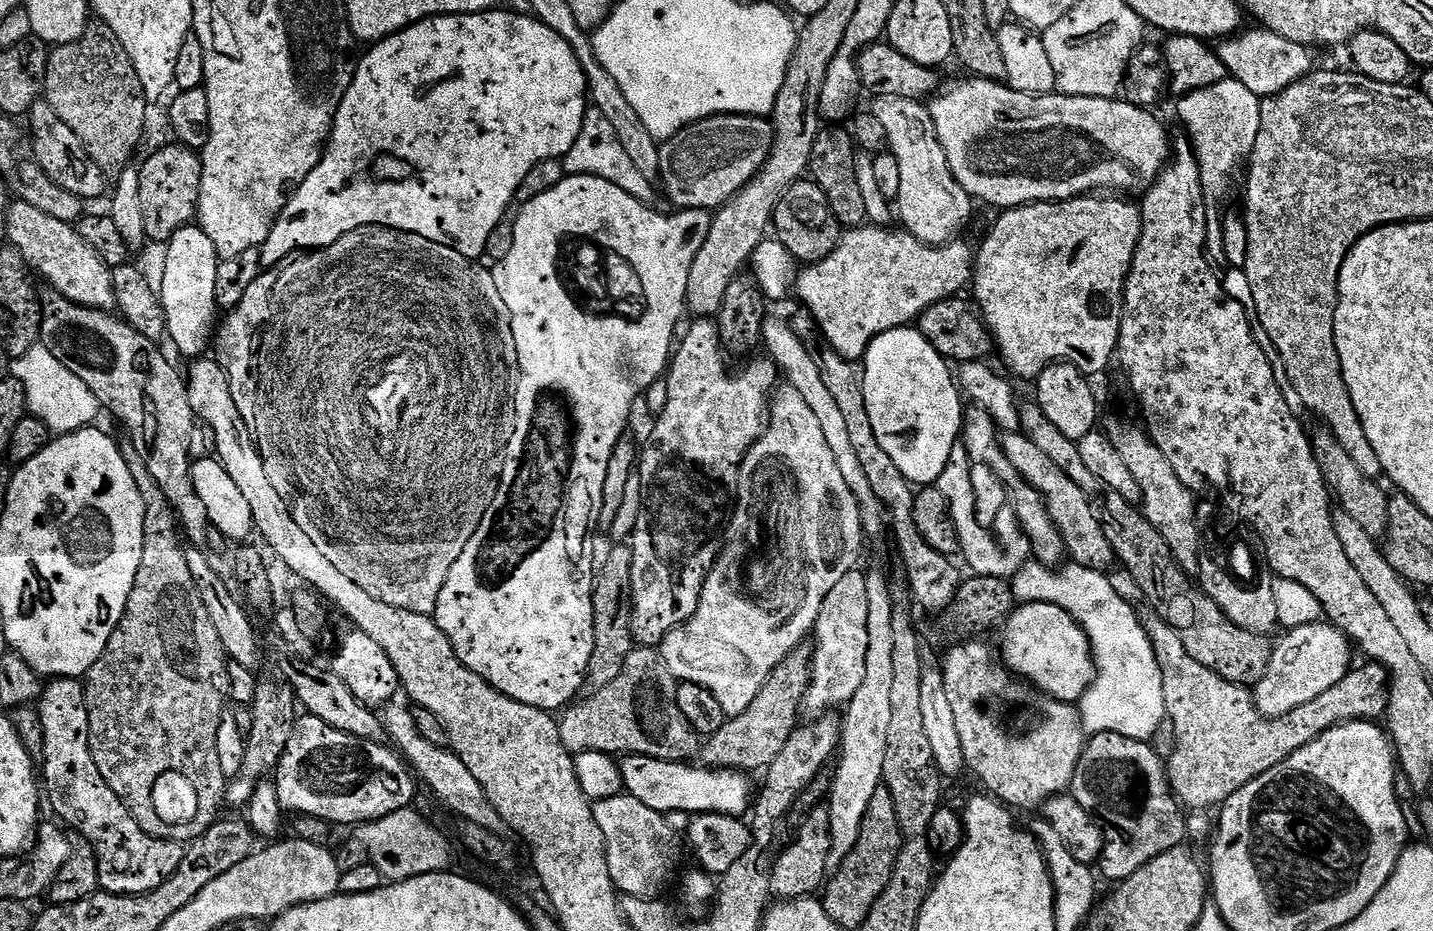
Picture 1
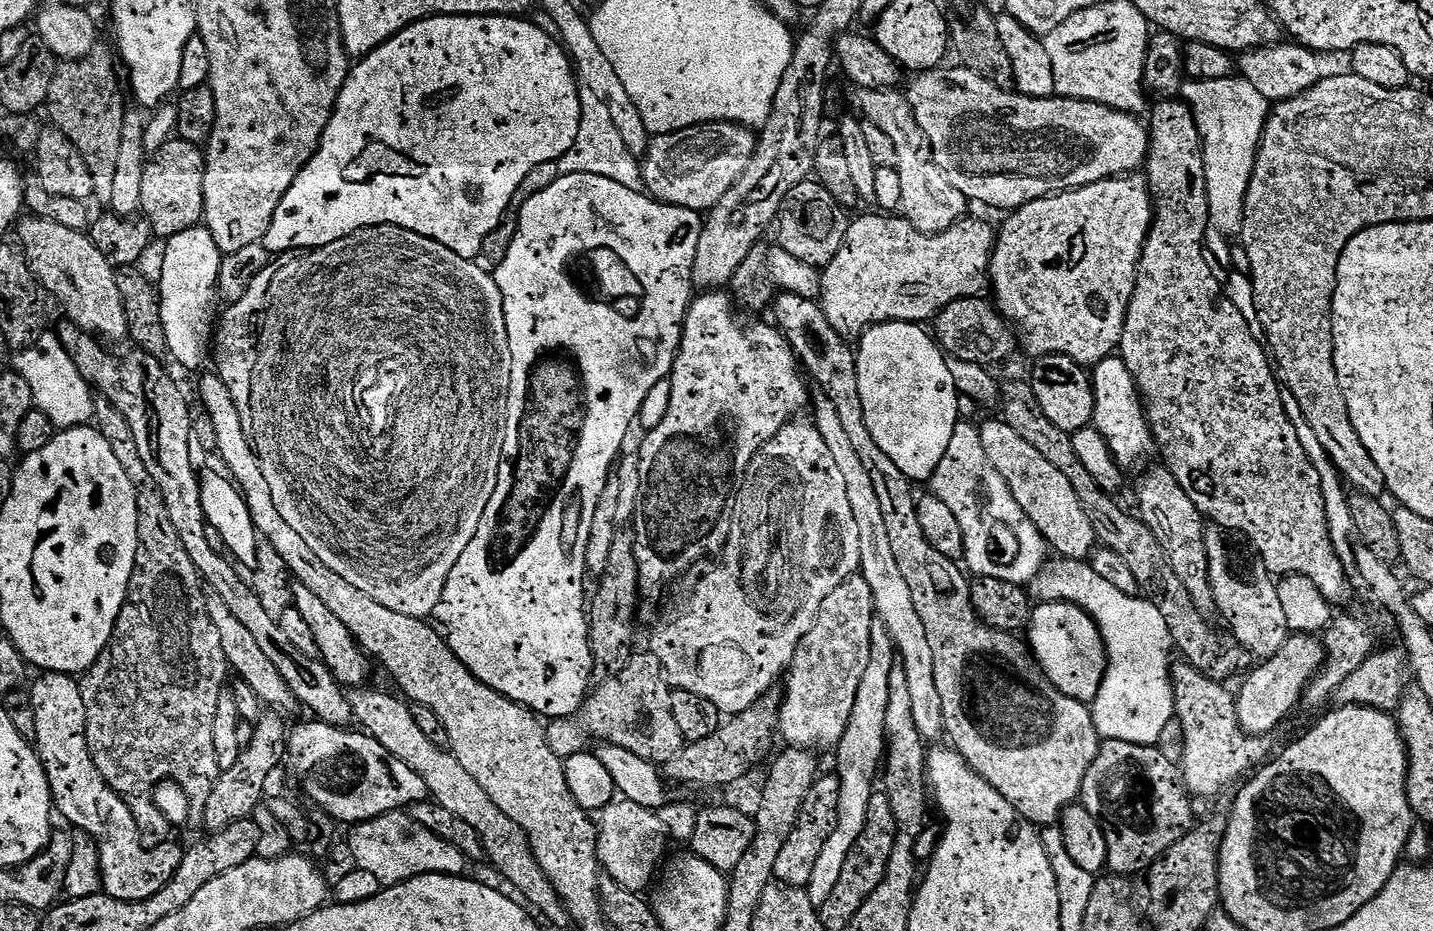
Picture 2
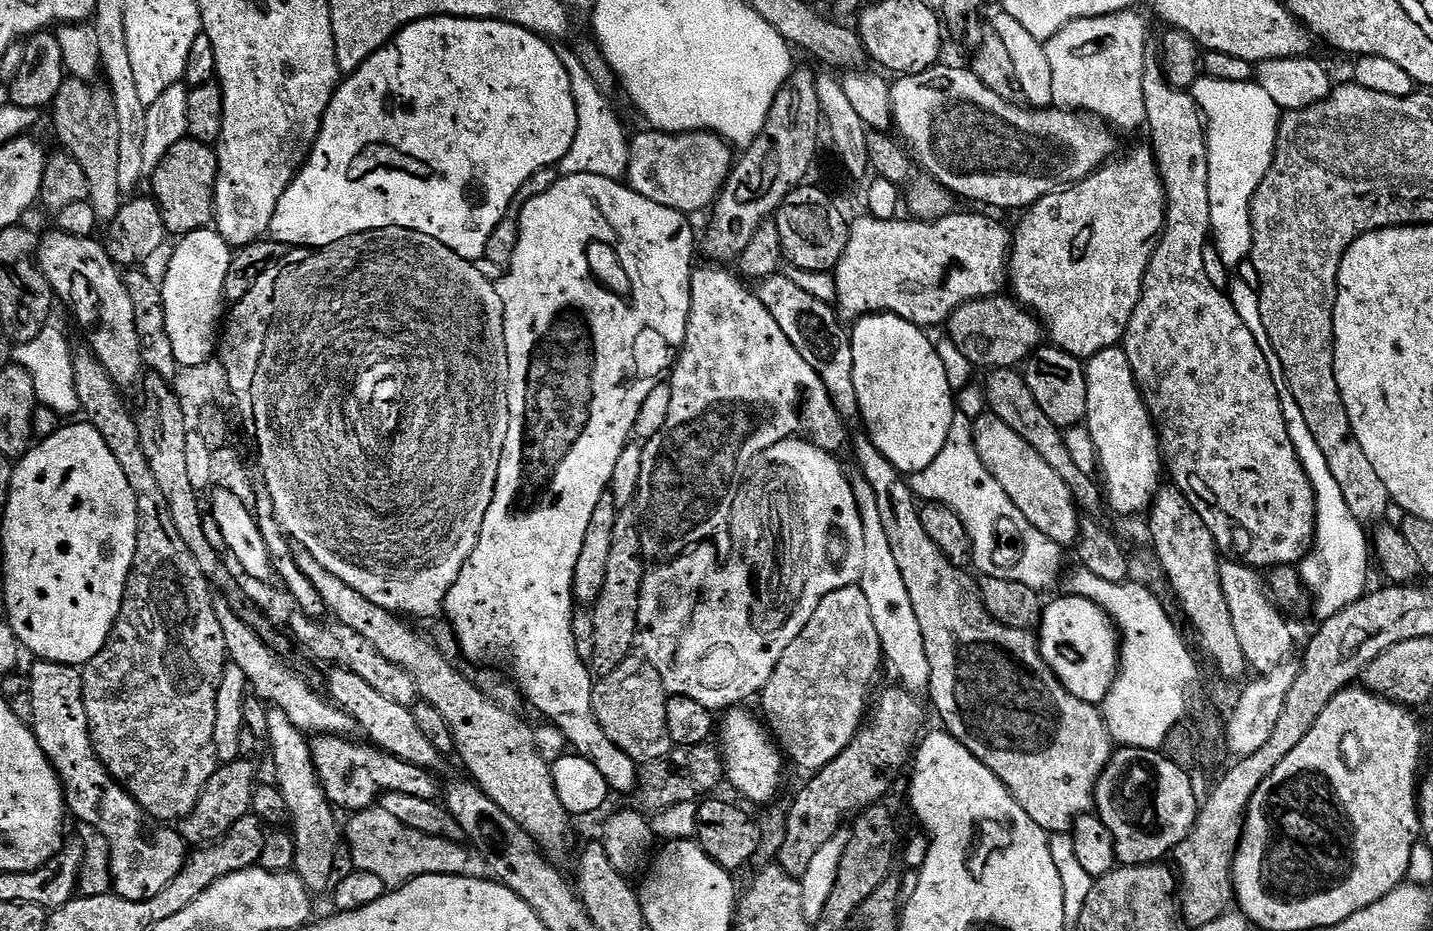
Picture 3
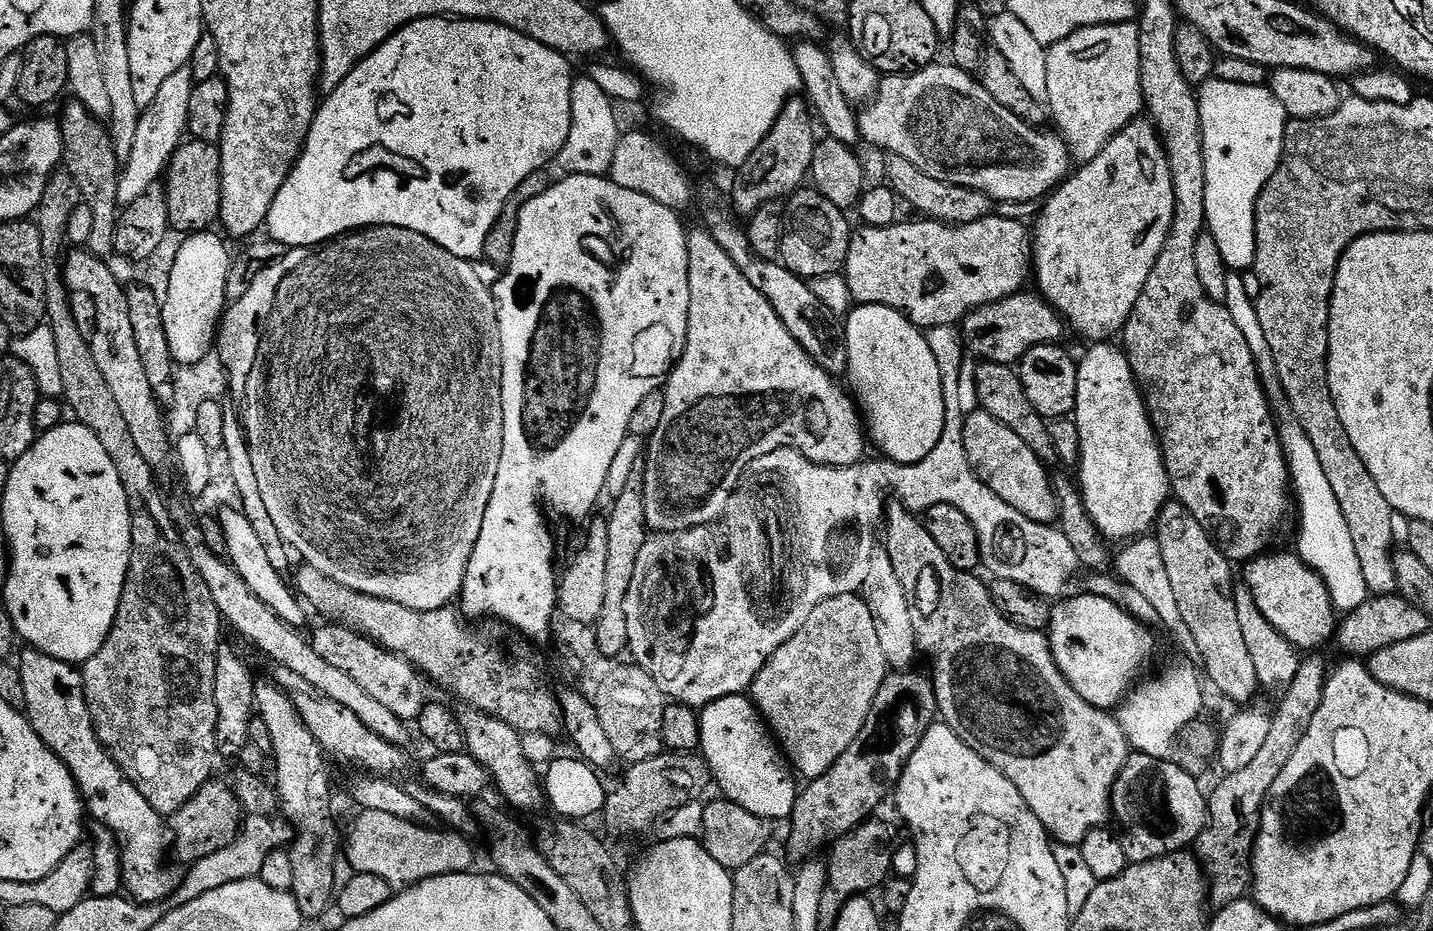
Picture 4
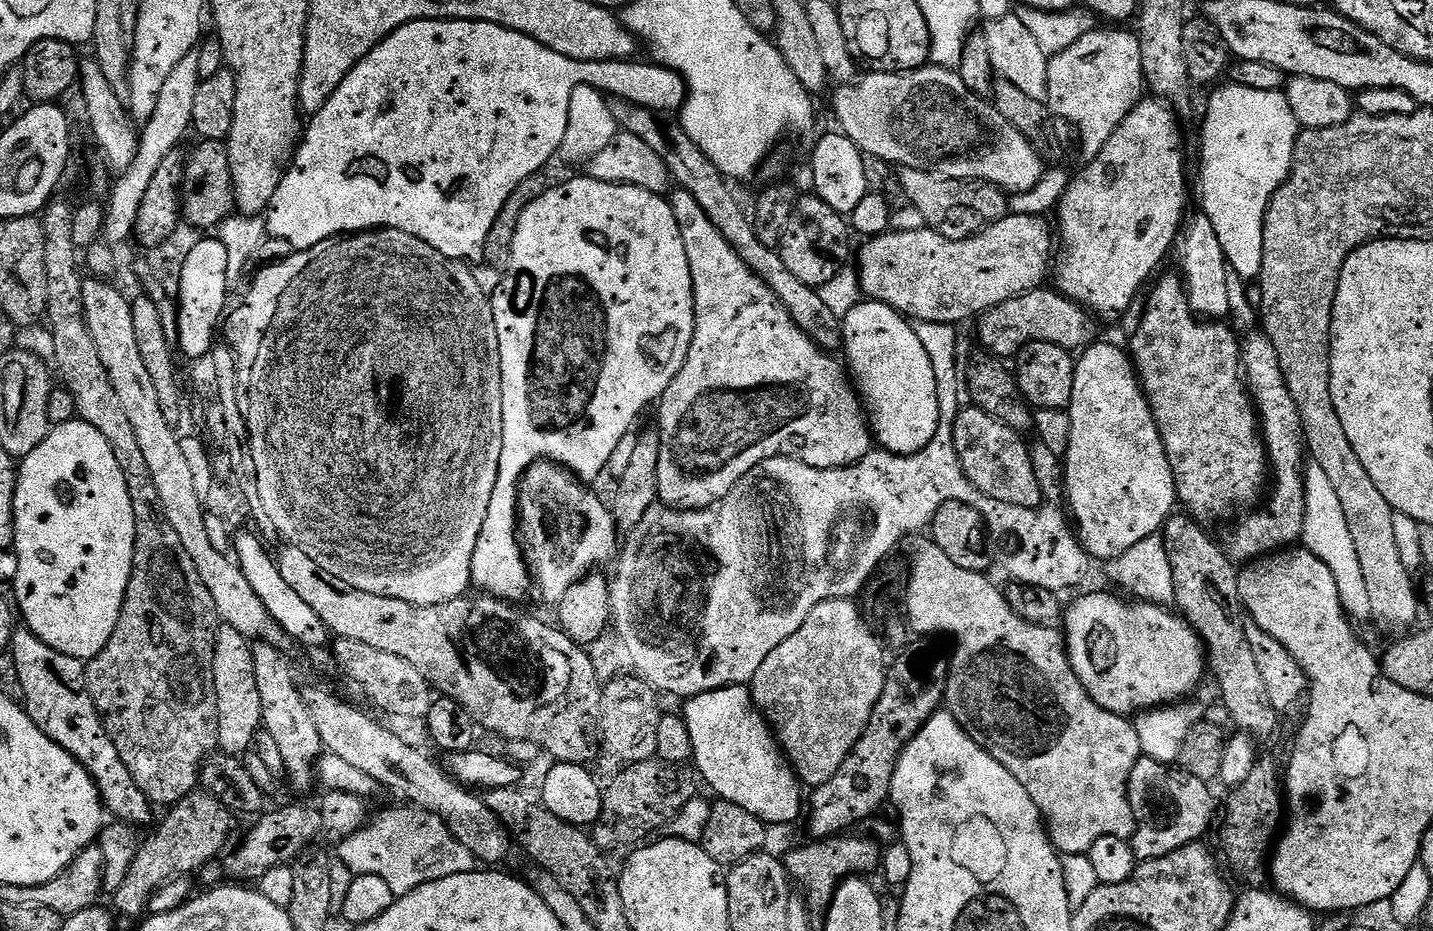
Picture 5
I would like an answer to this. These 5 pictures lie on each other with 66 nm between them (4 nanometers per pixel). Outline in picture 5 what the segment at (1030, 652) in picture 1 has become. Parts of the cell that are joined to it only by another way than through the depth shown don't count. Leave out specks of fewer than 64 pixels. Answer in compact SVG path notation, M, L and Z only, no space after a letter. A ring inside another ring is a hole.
M1088 592L1085 596L1078 597L1072 605L1069 603L1064 613L1062 635L1068 649L1068 661L1090 698L1094 698L1098 706L1128 718L1133 713L1172 706L1191 697L1188 695L1199 686L1200 679L1206 676L1206 653L1200 637L1183 616L1167 607L1129 602L1116 596L1111 596L1108 592Z

